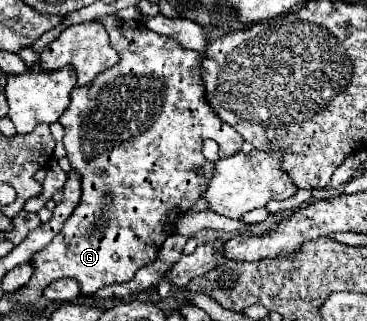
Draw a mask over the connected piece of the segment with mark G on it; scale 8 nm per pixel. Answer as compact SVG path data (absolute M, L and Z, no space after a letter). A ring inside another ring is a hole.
M103 16L99 18L105 26L105 30L109 32L109 38L111 38L111 46L119 52L119 62L113 66L113 68L107 68L107 72L103 72L101 76L97 76L91 86L77 86L73 88L71 92L71 104L67 108L67 112L59 118L59 122L63 124L65 128L65 138L63 138L63 144L65 144L65 150L67 150L67 158L71 162L71 168L81 176L81 202L79 206L73 210L73 214L65 220L61 232L47 244L47 248L43 248L39 254L33 256L33 266L35 266L35 272L31 276L31 282L17 292L17 298L19 298L19 304L35 304L39 302L41 298L41 292L45 286L49 286L51 282L59 280L59 278L75 278L79 284L81 284L81 294L93 294L95 290L107 286L107 284L121 284L121 282L129 282L135 272L151 262L157 260L157 254L163 246L163 242L175 234L175 218L179 214L183 214L185 210L191 210L193 204L203 196L203 192L207 190L207 184L209 180L213 178L213 170L215 170L215 164L213 162L207 162L205 156L201 154L201 144L205 138L213 138L217 144L219 144L219 156L221 158L227 158L227 156L233 156L235 152L241 150L241 144L243 144L243 138L229 126L225 124L213 110L211 106L207 104L207 98L205 98L205 82L203 82L203 76L201 76L201 56L199 52L191 52L191 50L185 50L183 46L179 46L175 40L167 38L167 36L161 36L153 30L149 30L143 22L125 22L125 20L119 20L119 18L113 18L113 16ZM195 166L201 166L205 170L205 178L197 178L197 174L193 172Z

